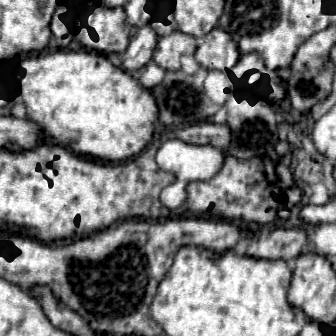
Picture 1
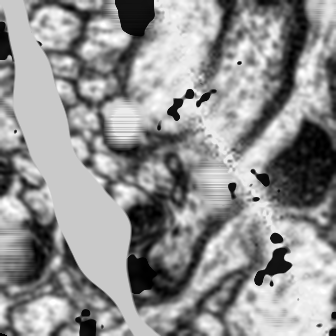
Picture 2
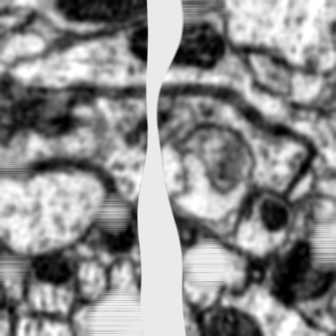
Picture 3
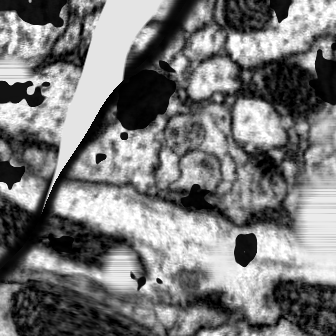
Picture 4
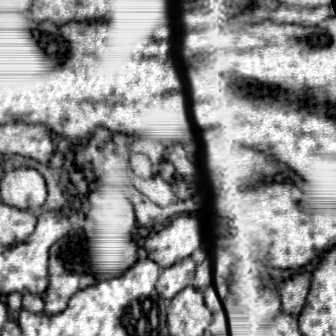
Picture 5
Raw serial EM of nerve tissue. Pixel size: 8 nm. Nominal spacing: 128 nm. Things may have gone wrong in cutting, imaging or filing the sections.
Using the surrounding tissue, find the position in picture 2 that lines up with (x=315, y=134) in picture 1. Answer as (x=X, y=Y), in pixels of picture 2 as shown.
(x=56, y=292)

